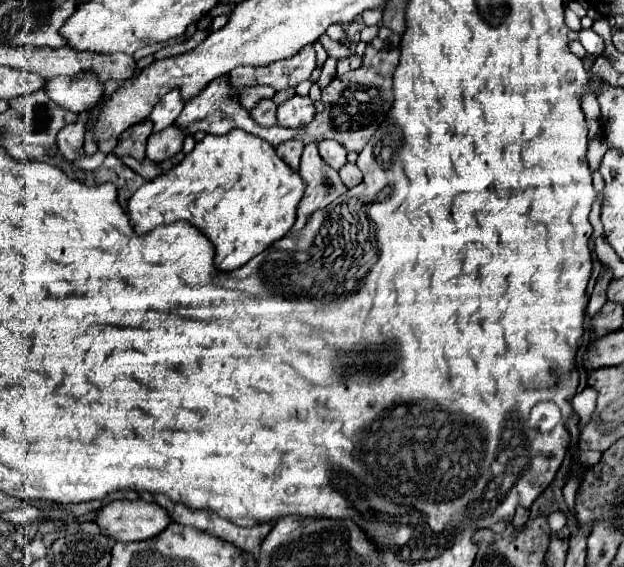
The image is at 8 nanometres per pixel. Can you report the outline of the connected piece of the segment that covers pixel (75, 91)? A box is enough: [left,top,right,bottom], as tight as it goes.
[44,75,104,113]

